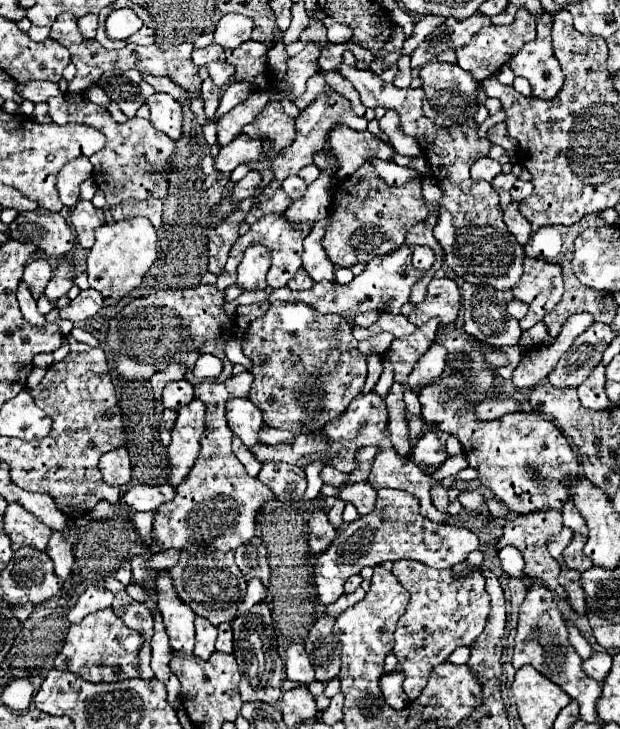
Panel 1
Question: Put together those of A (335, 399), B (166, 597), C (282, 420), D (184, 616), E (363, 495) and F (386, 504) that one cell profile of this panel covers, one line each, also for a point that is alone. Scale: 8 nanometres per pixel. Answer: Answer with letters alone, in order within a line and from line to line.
A C
B D
E
F

